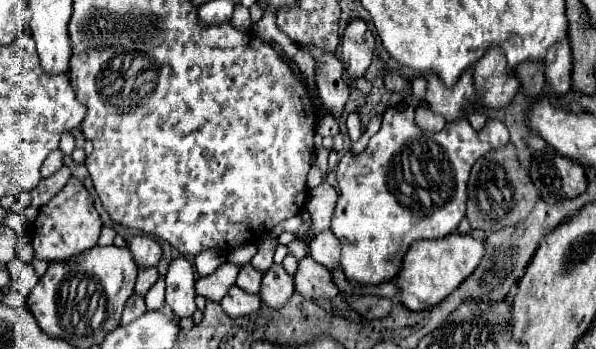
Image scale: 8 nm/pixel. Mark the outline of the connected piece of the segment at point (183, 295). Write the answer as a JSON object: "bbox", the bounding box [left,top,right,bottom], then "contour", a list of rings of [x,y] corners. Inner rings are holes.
{"bbox":[165,257,195,317],"contour":[[[177,257],[171,261],[169,271],[165,275],[167,283],[167,299],[165,303],[173,309],[177,317],[193,317],[195,307],[195,271],[193,265],[185,257]]]}

